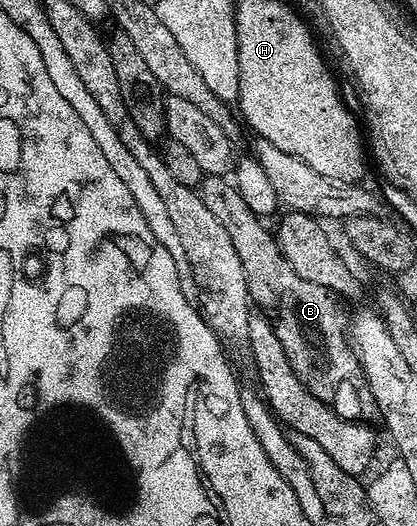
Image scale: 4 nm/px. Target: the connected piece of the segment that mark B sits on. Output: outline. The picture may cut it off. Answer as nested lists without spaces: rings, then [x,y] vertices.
[[[219,174],[202,177],[199,193],[203,204],[207,204],[207,209],[219,219],[219,224],[223,224],[227,236],[231,236],[231,244],[235,244],[235,252],[239,252],[239,260],[243,260],[243,272],[247,276],[247,288],[252,305],[268,316],[275,336],[279,336],[279,344],[283,344],[283,348],[287,352],[287,360],[291,364],[295,376],[299,376],[299,380],[311,392],[311,396],[315,396],[323,404],[331,407],[340,418],[368,419],[368,414],[372,415],[375,410],[373,393],[366,386],[361,366],[357,363],[357,358],[353,355],[349,345],[347,310],[345,314],[344,308],[340,306],[342,303],[339,301],[338,295],[319,284],[311,284],[311,280],[303,280],[303,276],[299,276],[295,272],[295,268],[291,268],[291,264],[287,264],[270,227],[268,230],[265,227],[268,225],[262,224],[257,214],[251,212],[251,208],[247,208],[243,196],[239,196],[237,187],[228,177]]]

